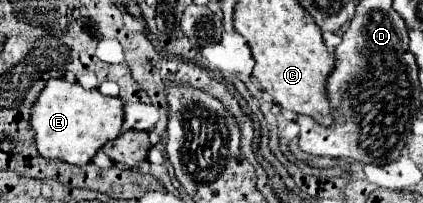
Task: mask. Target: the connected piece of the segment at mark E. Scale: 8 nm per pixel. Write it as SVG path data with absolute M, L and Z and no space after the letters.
M63 78L49 80L33 106L31 128L35 130L37 150L43 158L57 158L75 166L83 166L111 140L123 132L121 98L103 96L99 90L85 90L81 84L69 84Z

